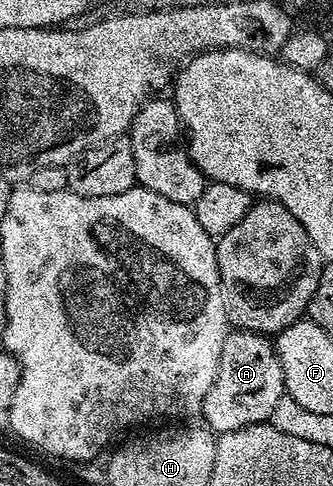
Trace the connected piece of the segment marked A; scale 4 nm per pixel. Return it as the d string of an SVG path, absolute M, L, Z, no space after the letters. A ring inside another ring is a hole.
M233 329L223 339L223 355L219 355L219 371L215 383L201 404L200 416L214 434L239 431L248 425L270 420L279 399L286 396L283 367L277 358L274 342L264 333Z

